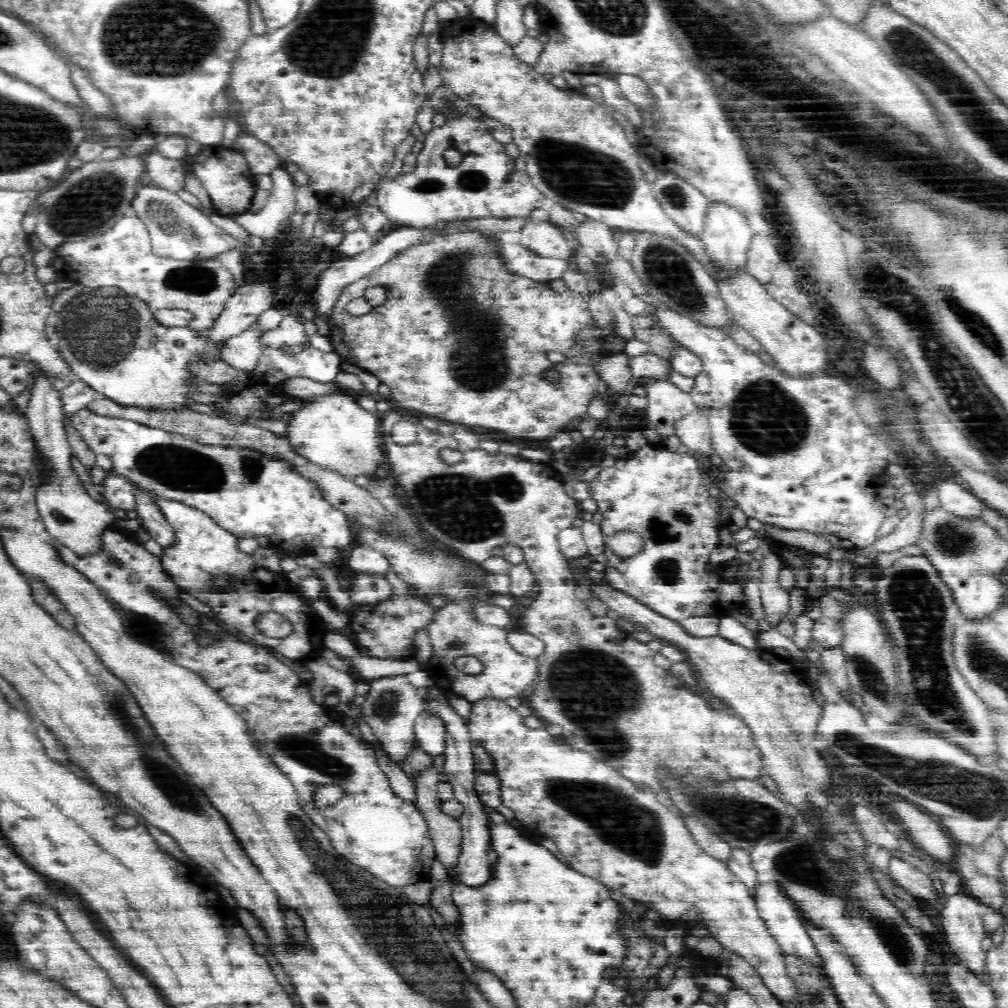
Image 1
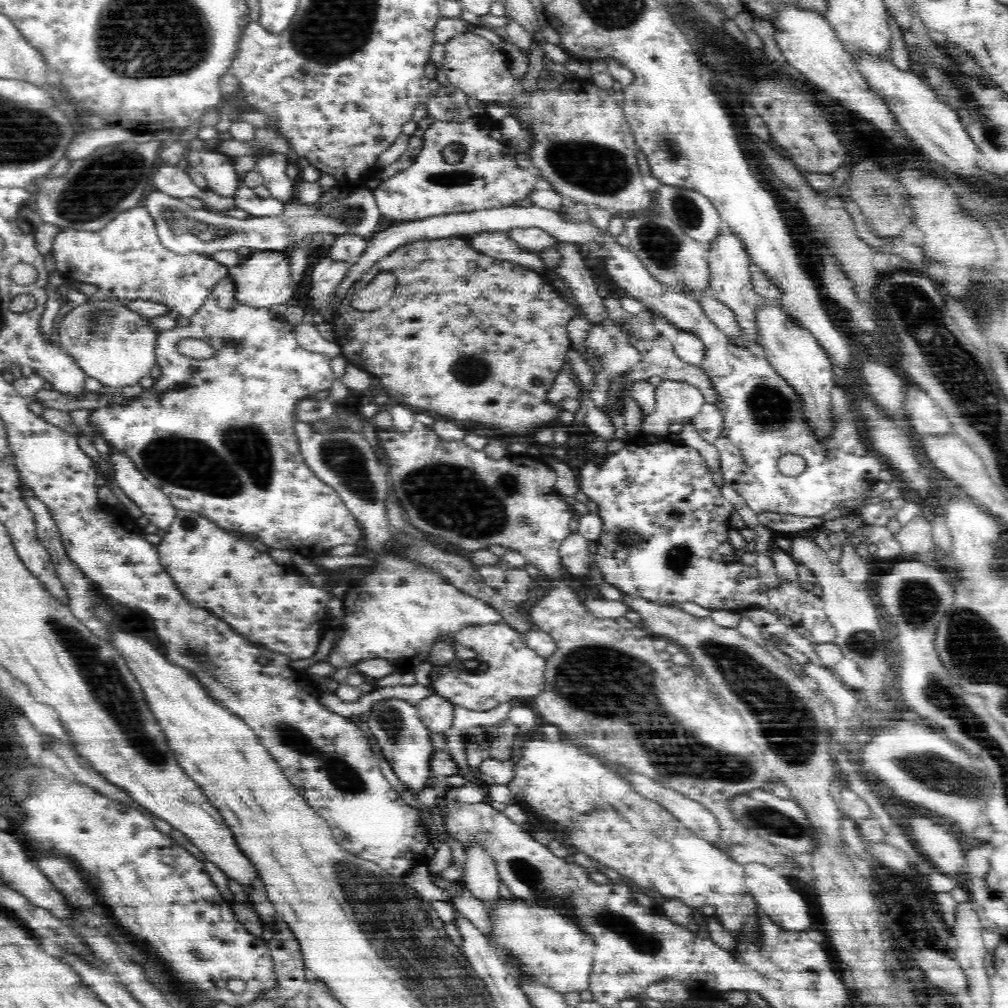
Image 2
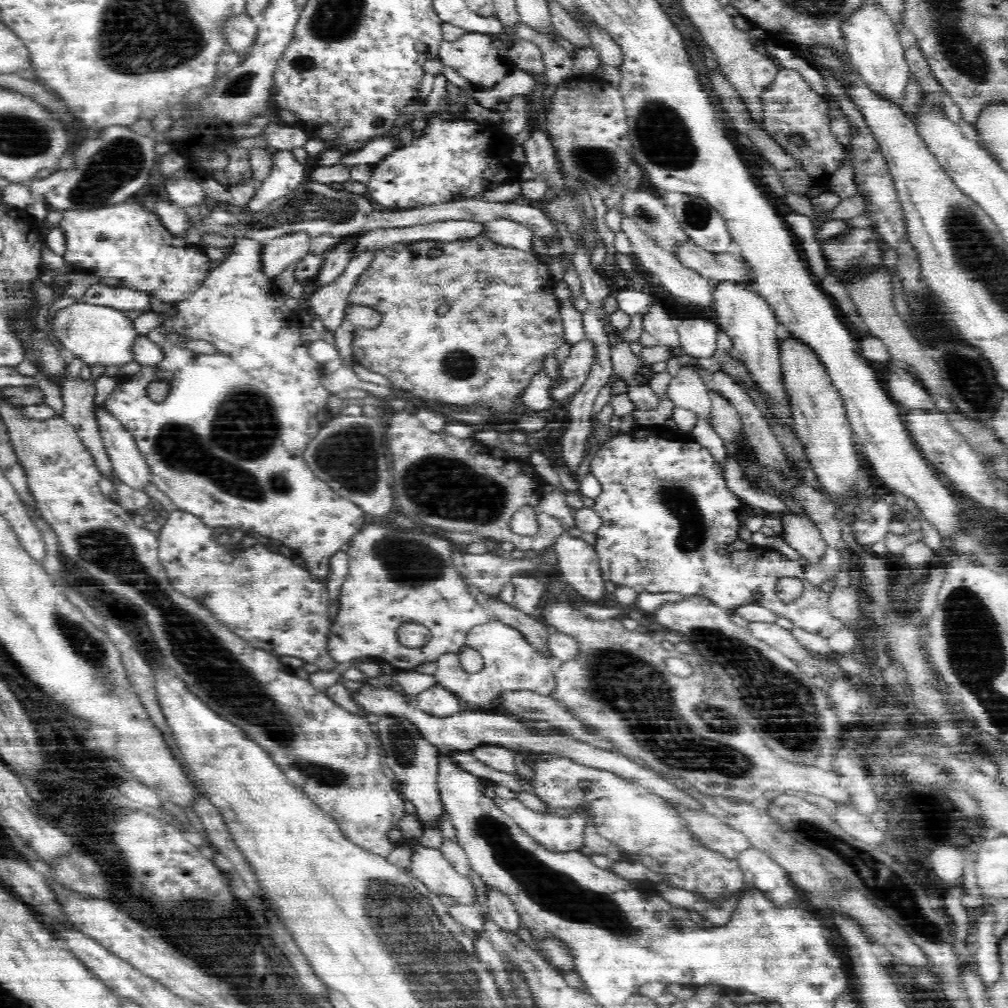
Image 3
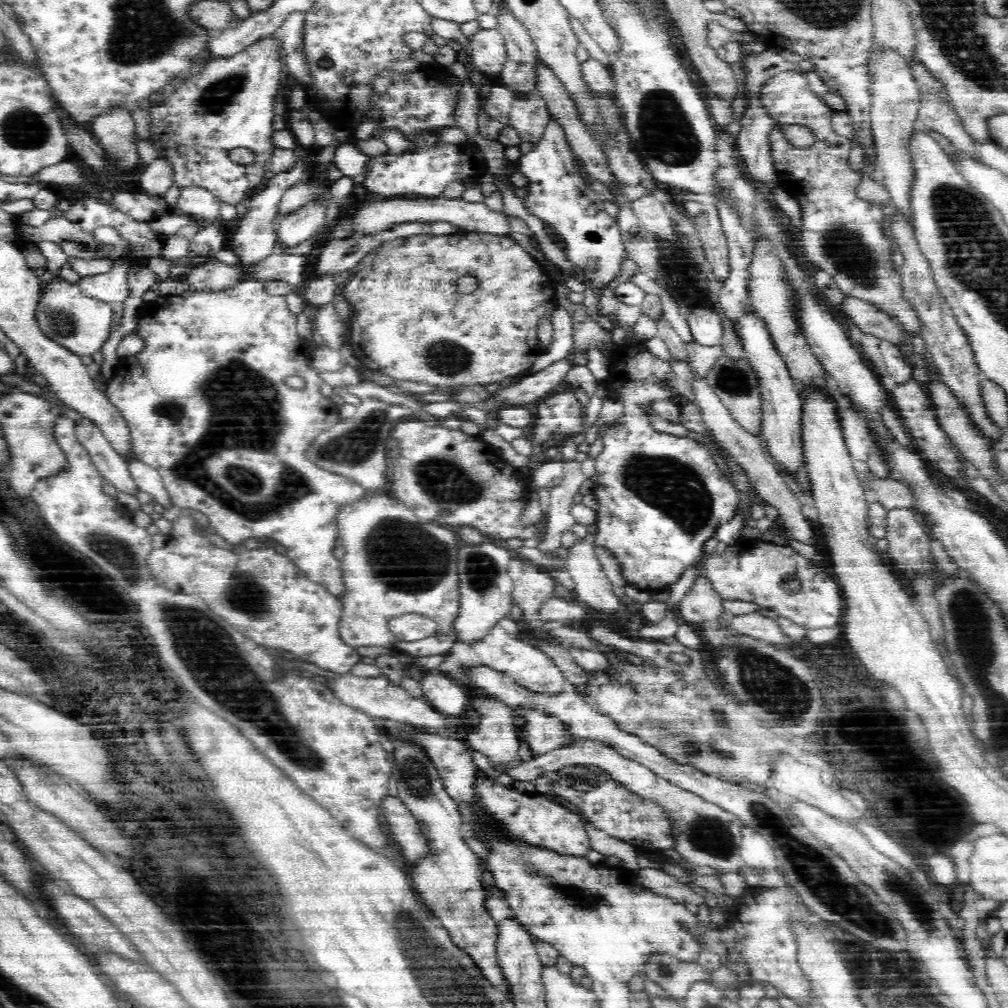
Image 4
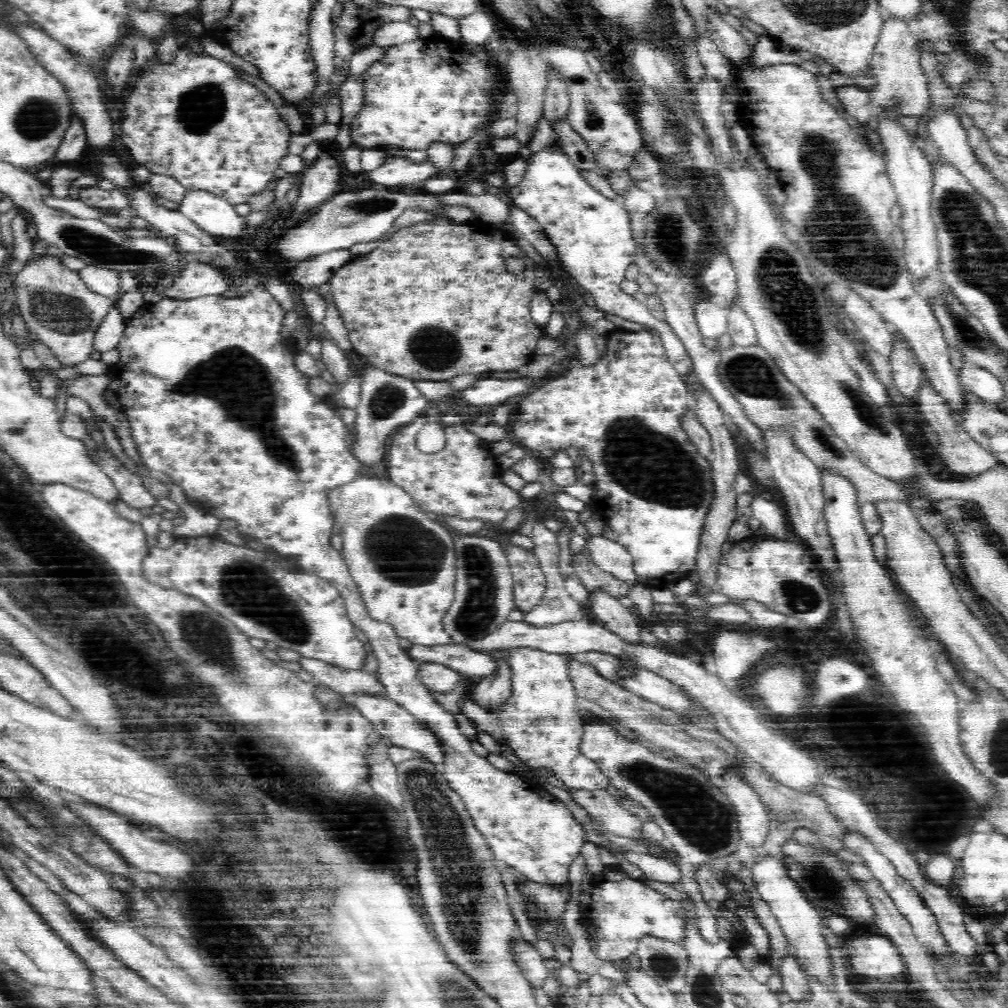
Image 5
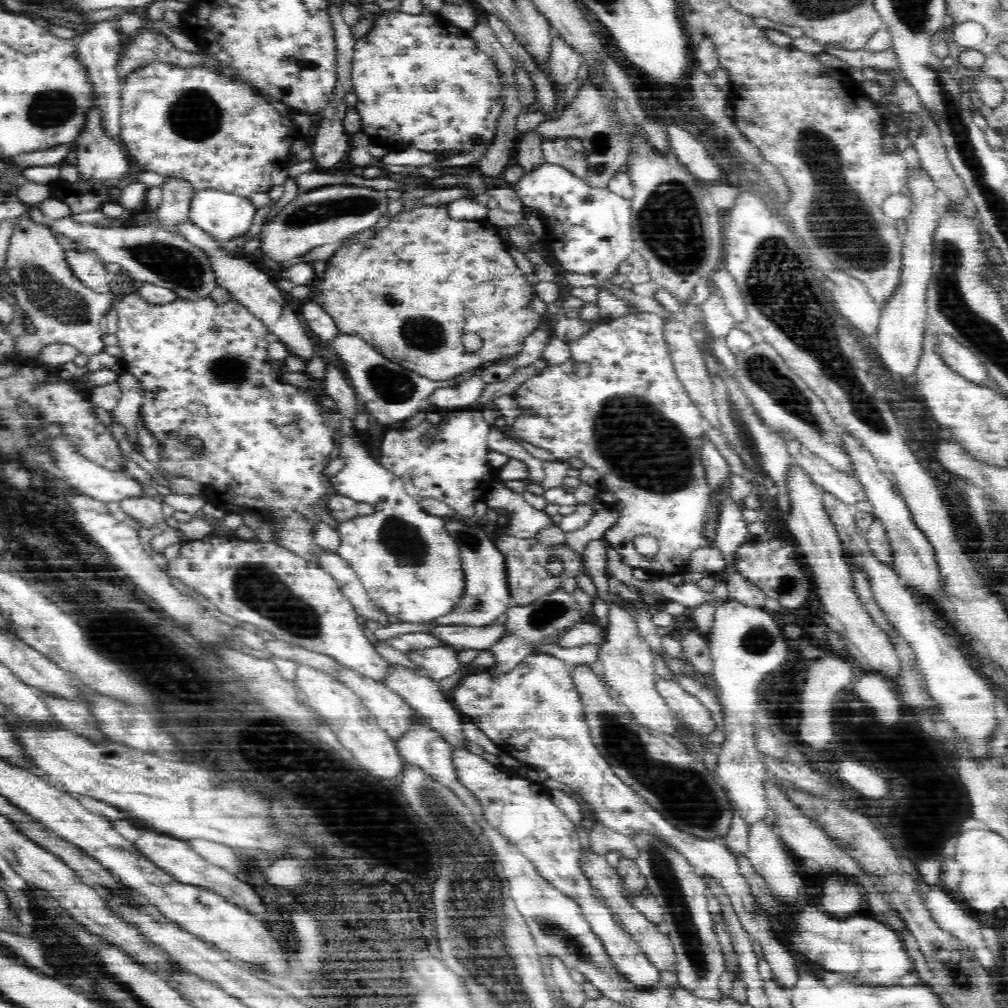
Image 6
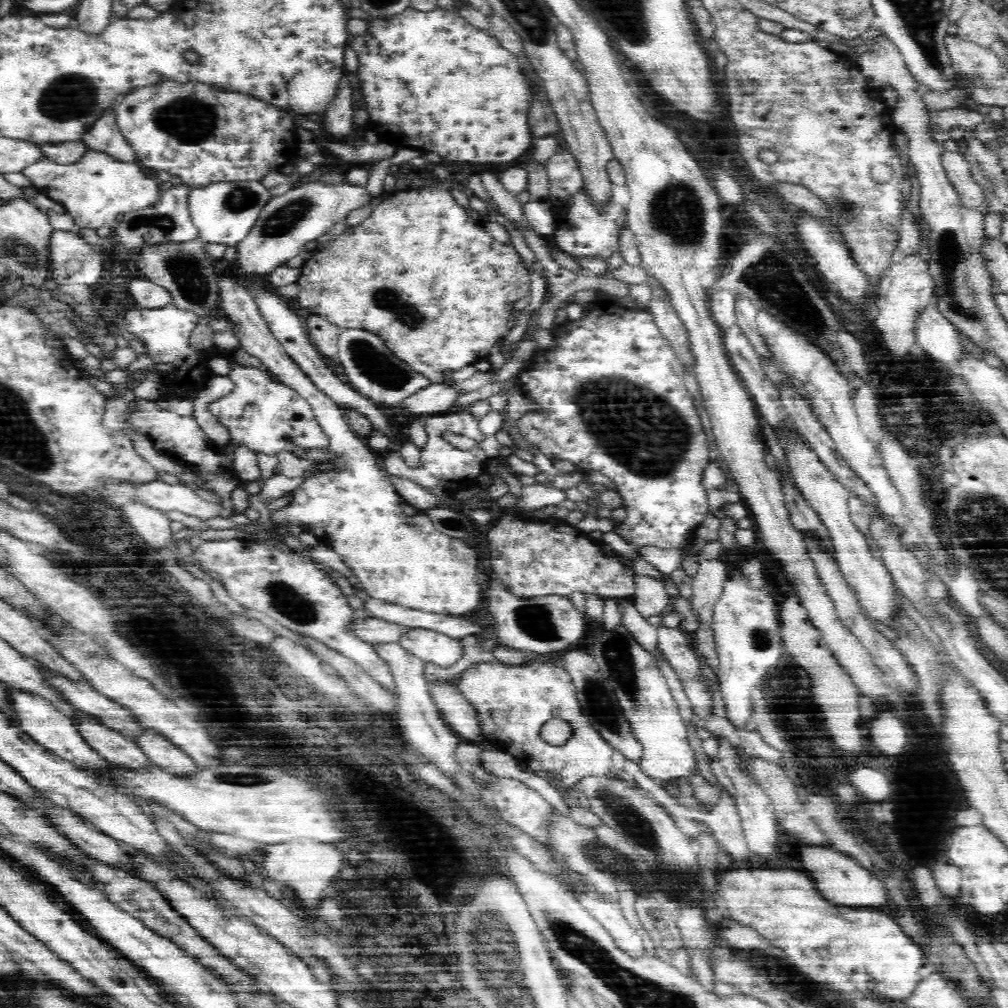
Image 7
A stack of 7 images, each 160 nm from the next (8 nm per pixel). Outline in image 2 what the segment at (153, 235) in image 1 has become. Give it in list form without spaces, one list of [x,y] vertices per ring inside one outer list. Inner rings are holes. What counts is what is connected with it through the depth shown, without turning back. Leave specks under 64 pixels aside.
[[[362,187],[352,190],[346,198],[335,199],[320,207],[315,203],[310,207],[300,205],[300,201],[290,199],[280,216],[251,216],[238,219],[198,206],[195,208],[186,199],[174,198],[161,191],[152,192],[146,198],[146,208],[155,220],[157,237],[166,247],[178,253],[194,252],[212,255],[220,250],[246,248],[249,251],[283,250],[289,244],[301,242],[308,234],[353,234],[370,238],[378,232],[382,214],[377,208],[372,191]]]

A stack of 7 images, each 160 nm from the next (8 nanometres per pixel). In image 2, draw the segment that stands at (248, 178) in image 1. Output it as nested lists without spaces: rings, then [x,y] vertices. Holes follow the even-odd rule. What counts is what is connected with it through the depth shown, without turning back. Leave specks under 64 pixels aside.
[[[187,150],[185,158],[192,168],[204,175],[208,190],[226,198],[236,195],[240,179],[234,169],[234,157],[216,150]]]

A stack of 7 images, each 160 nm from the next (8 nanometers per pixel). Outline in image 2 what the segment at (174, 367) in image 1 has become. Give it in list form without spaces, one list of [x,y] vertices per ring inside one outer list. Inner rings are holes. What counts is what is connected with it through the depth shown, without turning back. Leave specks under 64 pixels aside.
[[[283,250],[252,251],[250,258],[236,268],[230,269],[236,283],[236,297],[240,303],[253,306],[271,307],[274,304],[286,304],[294,294],[294,285],[291,282],[290,265]],[[98,294],[74,306],[58,323],[57,334],[61,347],[87,376],[116,390],[139,384],[144,376],[150,376],[158,361],[155,336],[159,332],[148,323],[146,317],[130,310],[118,297]]]

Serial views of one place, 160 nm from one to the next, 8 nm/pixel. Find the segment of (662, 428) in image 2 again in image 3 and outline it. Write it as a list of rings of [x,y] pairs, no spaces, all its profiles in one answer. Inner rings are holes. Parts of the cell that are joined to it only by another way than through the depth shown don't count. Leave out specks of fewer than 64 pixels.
[[[696,365],[681,366],[667,388],[667,396],[675,406],[692,411],[698,419],[706,421],[713,428],[712,392],[699,372],[700,367]]]

